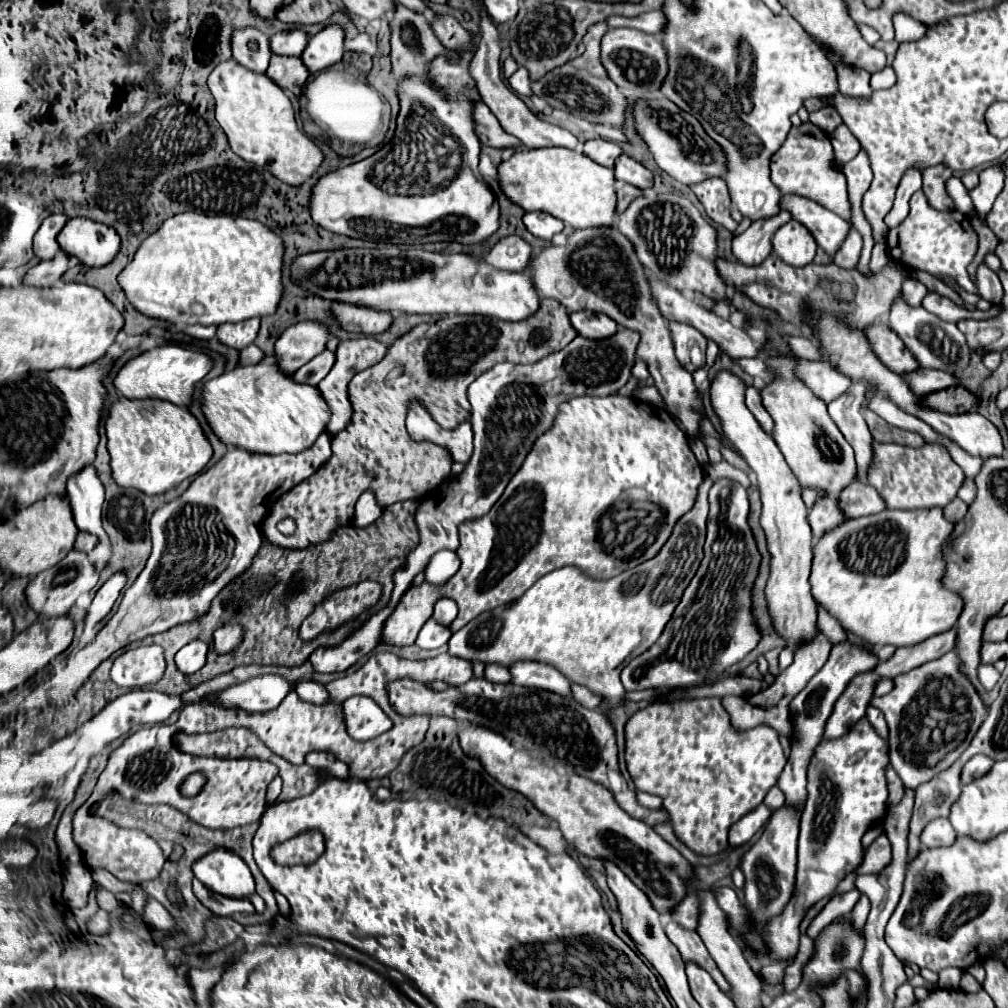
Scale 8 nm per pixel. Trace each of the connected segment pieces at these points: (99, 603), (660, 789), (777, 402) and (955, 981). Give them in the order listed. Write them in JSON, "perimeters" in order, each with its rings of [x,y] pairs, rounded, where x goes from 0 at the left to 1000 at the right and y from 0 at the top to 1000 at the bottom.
{"perimeters":[[[[116,567],[114,571],[110,571],[110,573],[96,585],[96,589],[94,589],[94,593],[92,593],[92,597],[90,597],[88,605],[86,605],[86,611],[84,611],[84,625],[92,623],[96,617],[100,617],[100,615],[110,607],[110,603],[112,603],[116,591],[118,591],[118,587],[120,587],[120,583],[124,581],[124,575],[126,575],[126,573],[122,571],[122,567]]],[[[693,692],[646,696],[640,704],[630,706],[620,718],[620,756],[632,784],[658,792],[672,831],[689,847],[707,849],[723,839],[723,821],[757,796],[781,754],[769,724],[751,720],[735,726],[725,720],[723,708],[717,704],[713,692]]],[[[773,353],[773,355],[759,355],[759,359],[771,367],[773,375],[767,381],[759,383],[755,387],[755,393],[757,393],[757,401],[759,401],[761,409],[769,417],[769,438],[773,440],[773,446],[777,448],[783,464],[789,468],[789,472],[793,474],[797,484],[814,484],[824,490],[834,490],[846,476],[850,476],[850,458],[848,458],[844,442],[840,440],[840,437],[836,435],[836,431],[832,429],[828,419],[822,415],[820,401],[816,397],[813,397],[795,377],[791,377],[791,373],[787,371],[787,367],[791,363],[789,355]]],[[[938,960],[938,962],[934,962],[932,964],[932,978],[934,980],[941,980],[941,982],[949,982],[953,966],[955,966],[955,962],[951,962],[951,960]]]]}

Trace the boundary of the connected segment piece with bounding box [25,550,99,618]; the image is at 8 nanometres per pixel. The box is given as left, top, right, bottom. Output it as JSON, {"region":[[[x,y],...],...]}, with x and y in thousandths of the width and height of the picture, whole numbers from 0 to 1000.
{"region":[[[70,546],[57,562],[53,562],[51,565],[45,565],[43,569],[37,569],[35,573],[29,575],[27,583],[25,583],[25,593],[27,599],[33,607],[37,607],[39,613],[55,613],[55,611],[63,611],[68,607],[68,603],[74,599],[74,595],[78,593],[78,589],[88,587],[94,579],[96,579],[98,571],[94,569],[94,562],[88,558],[86,550]]]}

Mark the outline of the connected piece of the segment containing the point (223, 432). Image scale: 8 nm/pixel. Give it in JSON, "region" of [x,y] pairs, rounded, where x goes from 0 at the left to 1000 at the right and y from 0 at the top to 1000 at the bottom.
{"region":[[[257,359],[251,363],[235,363],[229,369],[223,369],[201,383],[199,407],[211,431],[221,438],[245,446],[249,450],[293,450],[311,442],[318,429],[324,427],[324,401],[314,385],[295,381],[283,373],[273,361]]]}

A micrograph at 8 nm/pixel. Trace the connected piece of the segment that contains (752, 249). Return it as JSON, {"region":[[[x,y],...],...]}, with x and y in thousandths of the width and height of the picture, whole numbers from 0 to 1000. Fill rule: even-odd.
{"region":[[[775,208],[773,214],[765,216],[765,220],[747,220],[735,234],[727,236],[725,250],[731,260],[739,264],[753,264],[765,248],[765,236],[773,224],[777,224],[785,214]]]}

